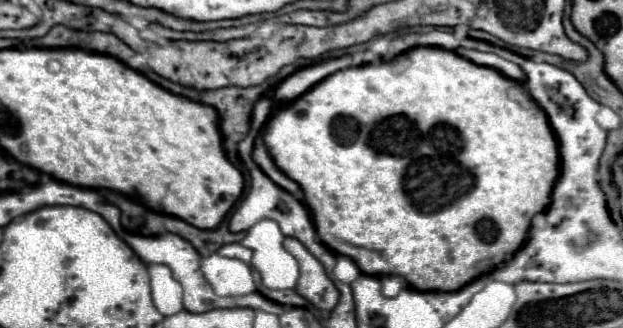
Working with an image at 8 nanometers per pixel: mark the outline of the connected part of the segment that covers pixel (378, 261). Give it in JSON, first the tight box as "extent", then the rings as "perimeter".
{"extent":[264,47,560,291],"perimeter":[[[416,47],[388,63],[376,61],[376,65],[370,63],[336,71],[298,97],[292,105],[278,109],[266,125],[264,143],[280,171],[284,171],[304,191],[304,201],[312,211],[316,233],[326,247],[350,257],[366,275],[398,275],[418,291],[458,291],[480,273],[490,273],[492,267],[506,259],[506,255],[516,253],[526,241],[532,217],[550,205],[560,161],[558,143],[546,113],[530,99],[528,91],[524,91],[520,83],[504,77],[496,69],[474,65],[472,61],[440,47]]]}

